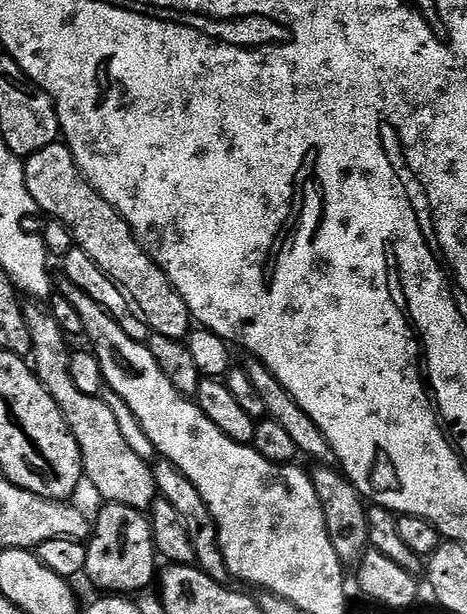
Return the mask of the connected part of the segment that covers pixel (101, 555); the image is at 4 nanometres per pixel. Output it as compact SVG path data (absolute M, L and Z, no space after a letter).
M122 504L104 505L105 509L92 521L89 539L85 544L87 562L84 579L89 579L105 594L134 594L154 583L159 572L159 557L153 544L153 531L146 513Z

